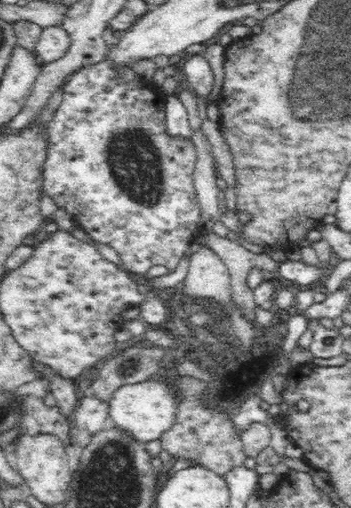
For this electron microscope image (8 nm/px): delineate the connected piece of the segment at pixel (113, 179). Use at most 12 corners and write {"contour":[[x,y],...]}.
{"contour":[[107,56],[48,123],[43,190],[127,272],[198,240],[197,150]]}

